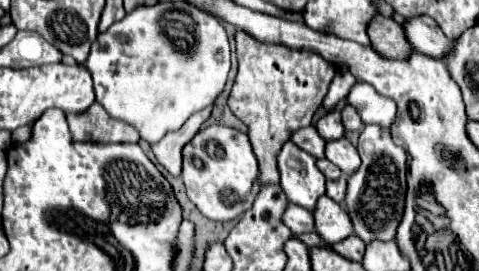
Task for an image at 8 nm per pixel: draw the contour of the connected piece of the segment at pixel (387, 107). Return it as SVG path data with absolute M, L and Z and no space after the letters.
M358 82L352 86L348 102L358 110L364 124L380 124L384 128L390 128L396 116L396 104L390 98L380 96L366 82Z

